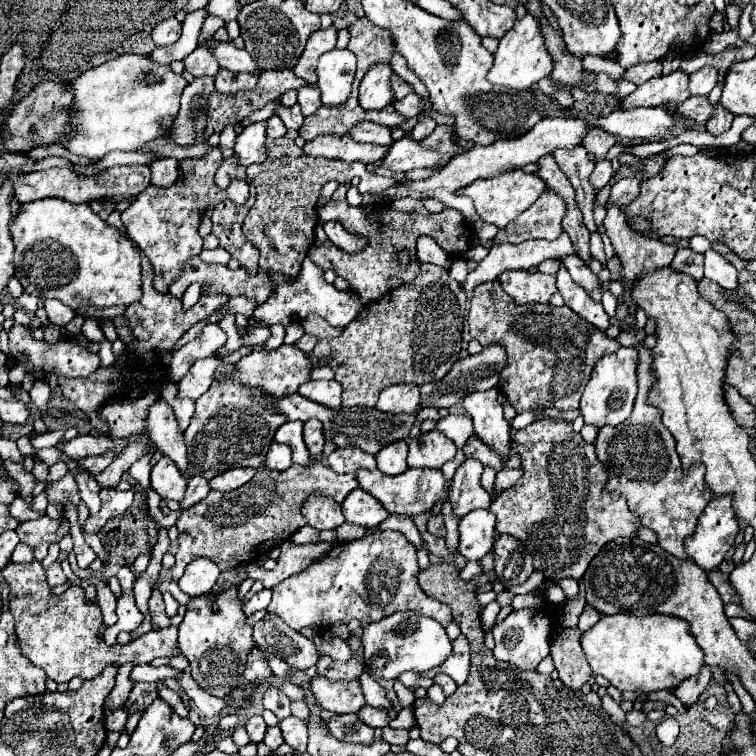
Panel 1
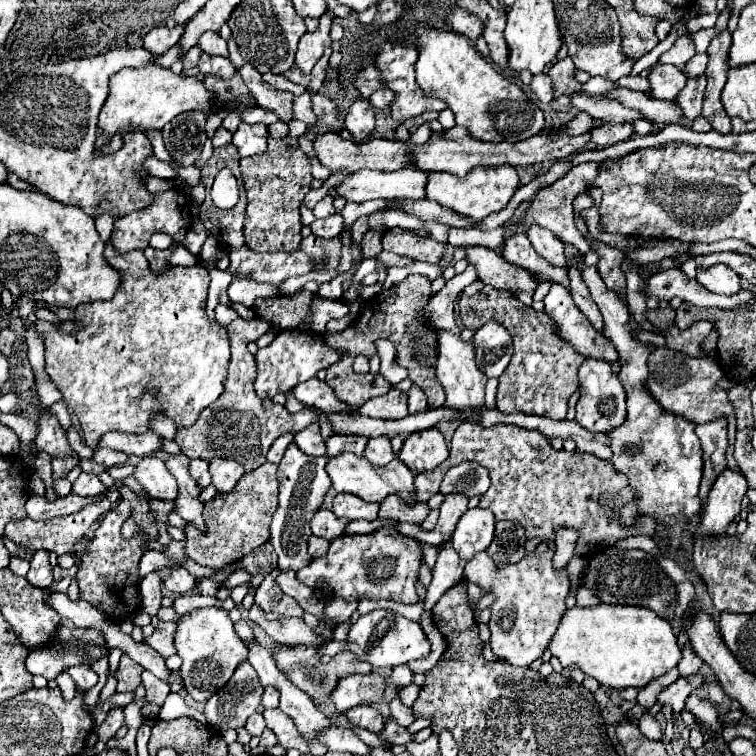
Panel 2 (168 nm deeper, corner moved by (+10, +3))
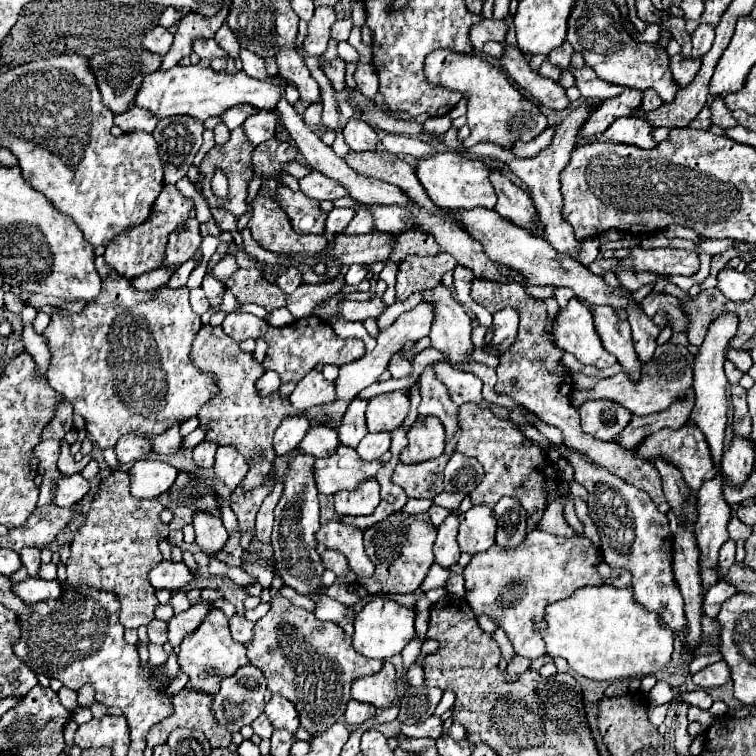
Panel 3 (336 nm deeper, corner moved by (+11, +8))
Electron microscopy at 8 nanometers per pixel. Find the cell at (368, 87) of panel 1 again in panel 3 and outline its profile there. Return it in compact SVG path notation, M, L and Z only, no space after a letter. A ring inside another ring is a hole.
M352 119L344 127L344 141L350 147L350 151L356 151L356 153L374 151L376 145L378 145L378 135L362 119Z

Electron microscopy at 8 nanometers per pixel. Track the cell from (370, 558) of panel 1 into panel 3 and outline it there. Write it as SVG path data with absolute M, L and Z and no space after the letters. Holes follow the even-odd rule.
M402 511L388 515L384 521L376 523L376 527L370 527L364 531L364 545L366 545L366 553L370 555L372 563L376 565L376 573L370 579L358 579L358 575L354 575L348 569L348 561L342 553L328 549L322 555L324 567L332 569L338 577L342 577L346 583L360 583L368 593L378 593L378 591L388 591L388 593L414 593L430 565L434 563L434 547L436 541L436 527L432 525L428 513L420 513L420 515L406 515Z

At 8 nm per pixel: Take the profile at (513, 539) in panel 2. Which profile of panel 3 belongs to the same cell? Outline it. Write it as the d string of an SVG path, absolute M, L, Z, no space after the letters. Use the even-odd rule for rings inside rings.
M502 497L494 507L494 517L498 521L496 545L518 547L526 537L526 511L520 507L520 501Z

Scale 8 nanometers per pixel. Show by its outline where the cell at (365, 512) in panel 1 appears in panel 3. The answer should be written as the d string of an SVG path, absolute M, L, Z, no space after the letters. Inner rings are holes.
M364 481L354 491L340 491L334 495L338 515L372 515L380 503L378 481Z

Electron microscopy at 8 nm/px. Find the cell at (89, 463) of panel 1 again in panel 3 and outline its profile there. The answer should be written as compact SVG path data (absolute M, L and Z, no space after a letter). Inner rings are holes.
M124 435L116 445L116 455L122 465L134 463L138 459L144 459L152 453L152 443L148 439L136 437L136 435Z

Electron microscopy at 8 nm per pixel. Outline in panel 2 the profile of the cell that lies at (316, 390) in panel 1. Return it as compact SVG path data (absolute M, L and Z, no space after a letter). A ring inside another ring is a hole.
M311 378L307 382L301 382L293 388L293 396L307 404L307 406L313 406L317 410L323 410L323 412L343 412L343 410L351 410L351 406L339 402L331 390L331 386L319 378Z

